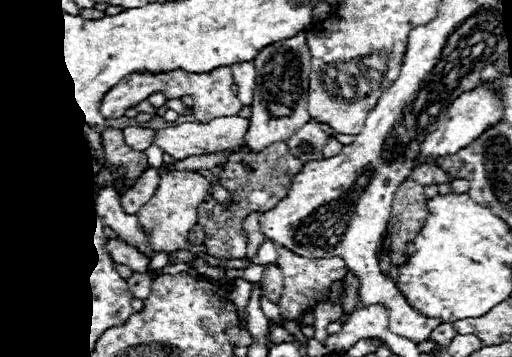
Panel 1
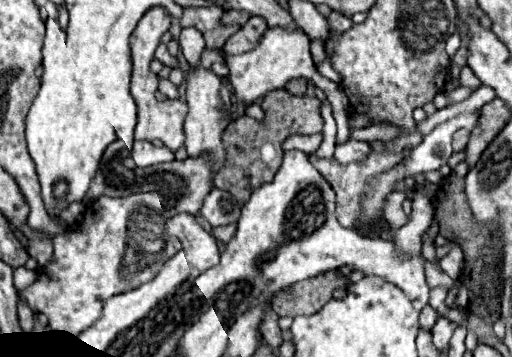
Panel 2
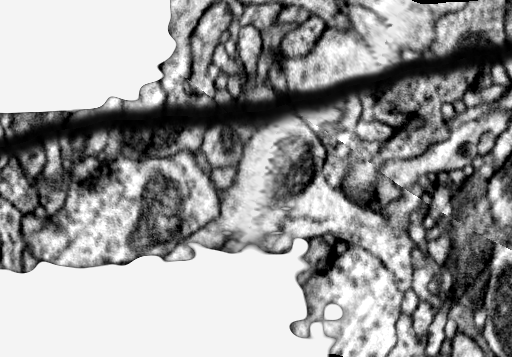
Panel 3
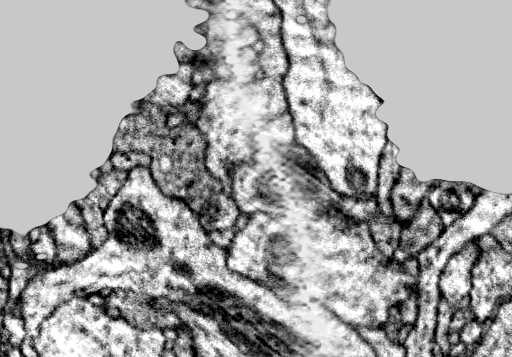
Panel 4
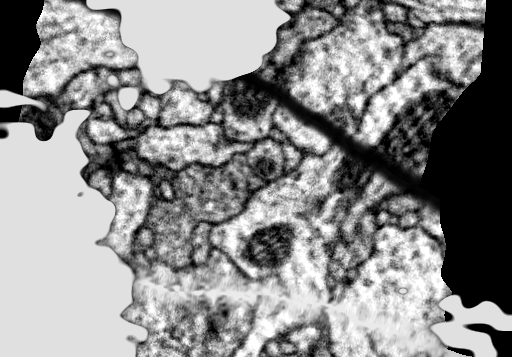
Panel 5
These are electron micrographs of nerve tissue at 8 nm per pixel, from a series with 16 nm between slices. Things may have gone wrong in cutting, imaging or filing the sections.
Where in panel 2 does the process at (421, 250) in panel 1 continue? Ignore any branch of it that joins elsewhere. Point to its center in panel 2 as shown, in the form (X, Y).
(361, 346)

